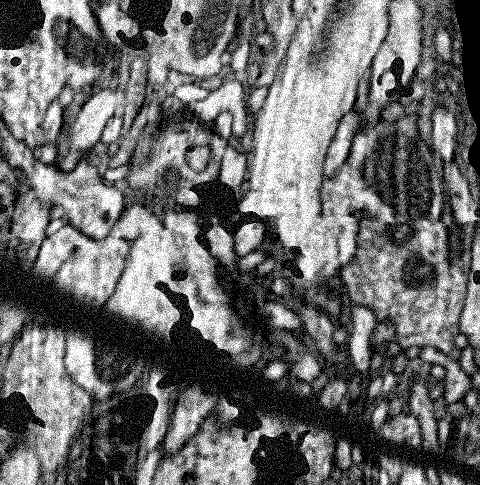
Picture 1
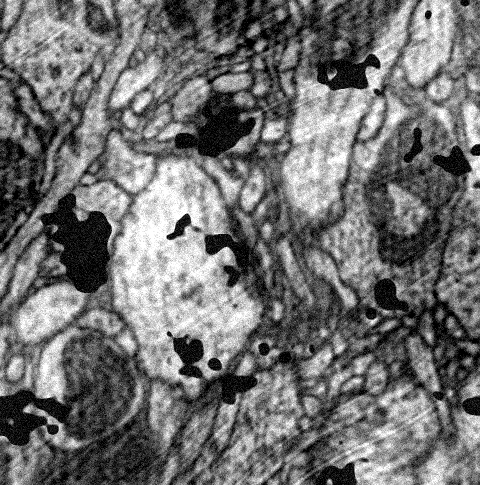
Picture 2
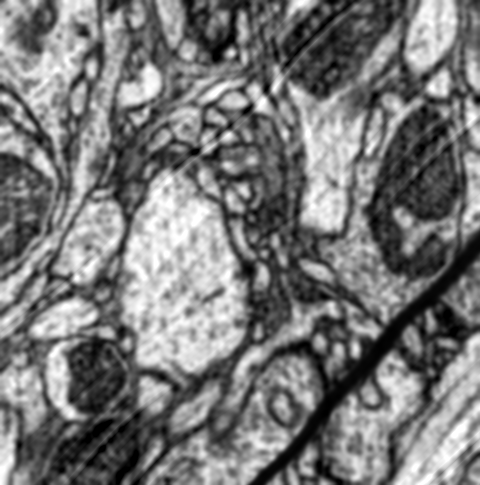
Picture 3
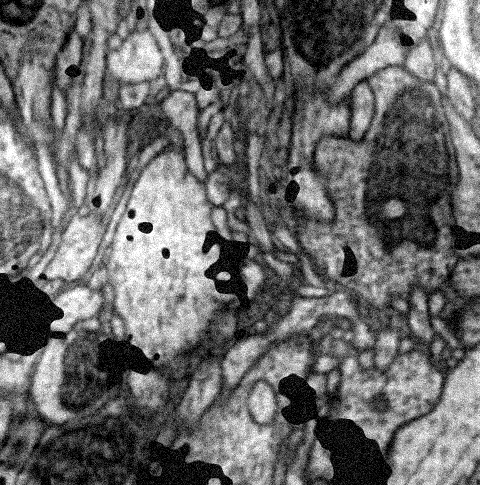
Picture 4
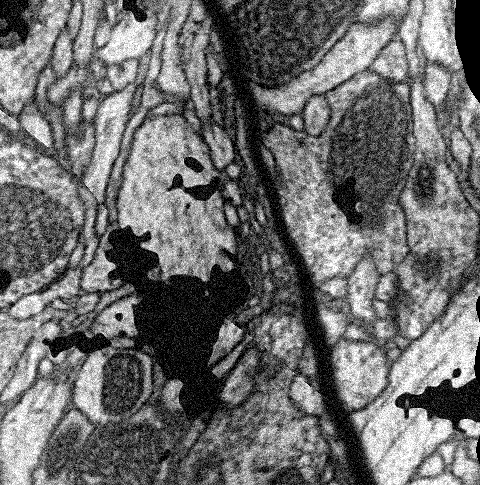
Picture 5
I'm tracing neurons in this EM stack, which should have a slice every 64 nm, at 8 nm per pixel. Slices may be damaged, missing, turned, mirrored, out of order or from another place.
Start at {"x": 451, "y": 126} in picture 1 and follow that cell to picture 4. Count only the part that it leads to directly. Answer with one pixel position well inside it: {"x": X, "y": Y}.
{"x": 462, "y": 101}

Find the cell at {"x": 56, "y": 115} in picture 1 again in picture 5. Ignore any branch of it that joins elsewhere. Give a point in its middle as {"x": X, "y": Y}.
{"x": 62, "y": 57}

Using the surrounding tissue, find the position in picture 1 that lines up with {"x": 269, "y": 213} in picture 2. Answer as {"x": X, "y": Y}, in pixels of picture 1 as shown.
{"x": 266, "y": 256}

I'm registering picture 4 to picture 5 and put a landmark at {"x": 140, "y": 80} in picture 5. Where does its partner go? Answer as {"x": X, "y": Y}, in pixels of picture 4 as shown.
{"x": 149, "y": 99}

